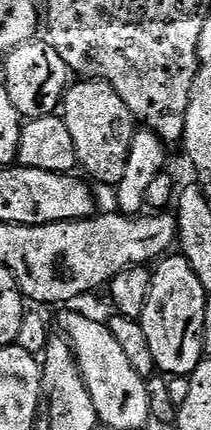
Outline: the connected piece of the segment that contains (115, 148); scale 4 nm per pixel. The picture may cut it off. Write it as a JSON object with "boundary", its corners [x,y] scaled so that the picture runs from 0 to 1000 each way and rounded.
{"boundary":[[[374,184],[299,223],[289,270],[308,295],[327,295],[327,316],[365,351],[370,391],[398,393],[389,400],[436,423],[564,433],[592,407],[592,379],[611,379],[611,351],[649,307],[645,277],[611,249],[592,249],[592,230],[573,230],[573,221],[555,221],[555,212],[536,212],[517,193]]]}

